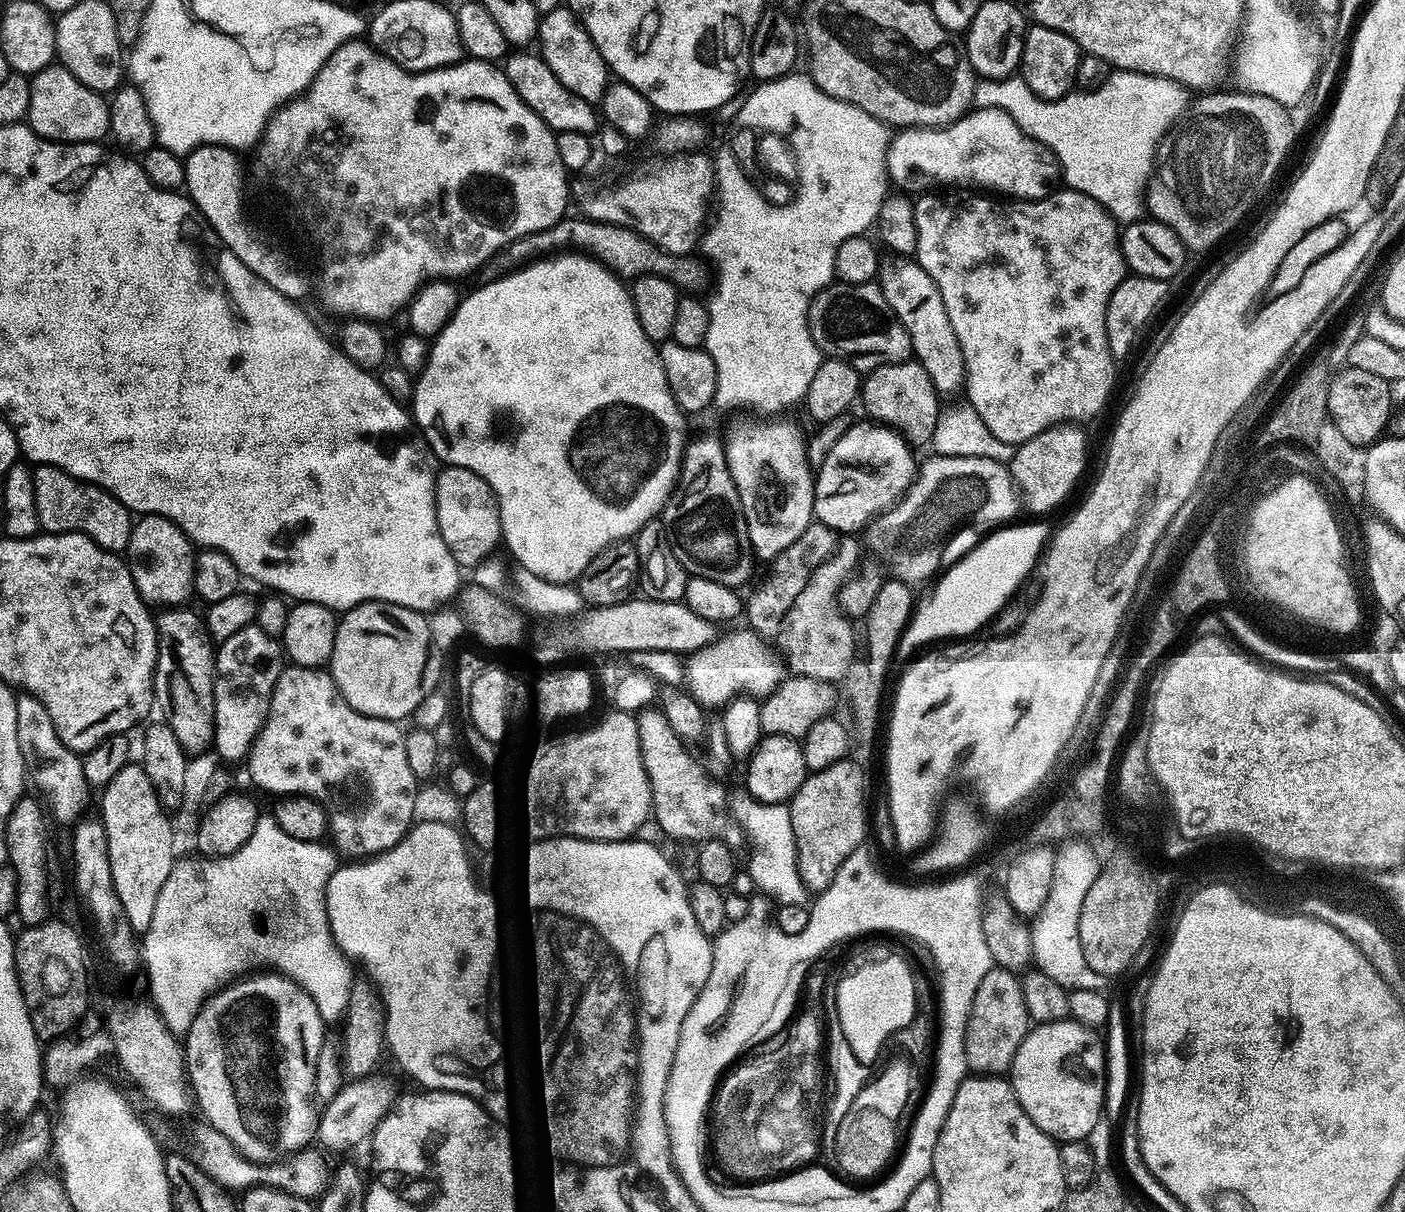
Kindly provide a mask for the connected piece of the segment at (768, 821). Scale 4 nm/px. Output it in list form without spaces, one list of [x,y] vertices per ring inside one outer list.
[[[755,803],[752,812],[748,813],[744,824],[748,831],[752,832],[752,838],[758,850],[754,862],[747,867],[747,872],[751,874],[751,878],[755,887],[761,892],[768,892],[772,897],[776,898],[779,905],[805,905],[810,890],[805,884],[800,874],[800,864],[797,852],[797,838],[794,834],[793,818],[791,809],[783,804],[762,804]]]

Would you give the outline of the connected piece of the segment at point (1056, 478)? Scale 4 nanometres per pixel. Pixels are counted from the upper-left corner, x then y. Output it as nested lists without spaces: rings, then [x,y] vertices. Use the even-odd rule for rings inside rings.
[[[1072,422],[1056,424],[1053,428],[1034,434],[1026,443],[1013,451],[1010,467],[1023,503],[1032,512],[1048,512],[1056,508],[1076,488],[1084,463],[1088,460],[1088,440],[1083,427]]]

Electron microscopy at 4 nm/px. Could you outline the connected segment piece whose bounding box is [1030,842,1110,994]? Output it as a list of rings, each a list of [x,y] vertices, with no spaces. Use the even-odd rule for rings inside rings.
[[[1074,842],[1059,851],[1054,870],[1054,882],[1043,910],[1031,923],[1032,957],[1037,969],[1058,986],[1071,991],[1107,993],[1109,977],[1090,970],[1086,954],[1082,954],[1082,938],[1078,938],[1078,918],[1082,918],[1082,902],[1090,894],[1090,886],[1102,875],[1100,860],[1088,842]]]

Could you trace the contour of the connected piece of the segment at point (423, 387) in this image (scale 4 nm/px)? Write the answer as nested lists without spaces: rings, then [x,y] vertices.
[[[560,250],[543,258],[533,259],[523,267],[500,276],[494,282],[471,289],[473,292],[459,301],[444,328],[435,334],[427,349],[423,367],[414,380],[410,415],[431,448],[433,457],[441,465],[466,467],[489,484],[496,496],[501,514],[503,547],[512,551],[519,567],[549,580],[567,584],[579,581],[586,566],[600,551],[611,544],[619,544],[635,537],[640,529],[663,513],[681,479],[680,462],[684,459],[685,413],[681,412],[674,394],[666,382],[666,370],[660,361],[660,349],[642,330],[634,310],[631,291],[625,281],[596,256],[580,250]]]

